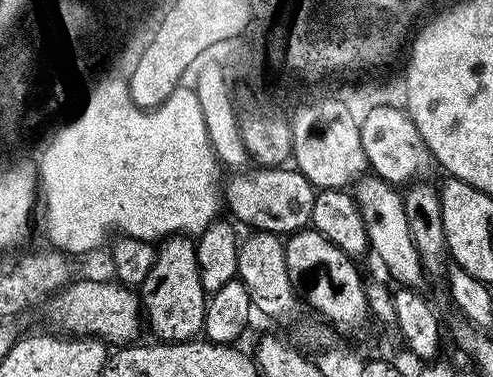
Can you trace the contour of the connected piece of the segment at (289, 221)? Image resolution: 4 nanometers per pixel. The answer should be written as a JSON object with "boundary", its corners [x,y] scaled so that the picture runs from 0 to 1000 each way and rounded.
{"boundary":[[[562,440],[519,446],[509,464],[481,459],[452,496],[452,533],[493,592],[507,592],[515,610],[550,621],[584,623],[617,610],[631,586],[643,515],[621,469],[594,443]]]}

